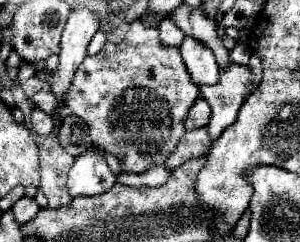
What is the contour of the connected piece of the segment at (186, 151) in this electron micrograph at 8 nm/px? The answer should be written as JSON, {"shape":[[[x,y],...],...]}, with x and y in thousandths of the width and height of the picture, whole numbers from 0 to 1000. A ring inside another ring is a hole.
{"shape":[[[643,533],[623,541],[617,566],[603,574],[603,591],[583,607],[583,624],[557,649],[557,665],[543,674],[557,698],[583,698],[603,674],[617,674],[623,657],[650,649],[683,649],[697,624],[697,558],[683,558],[683,533]]]}

